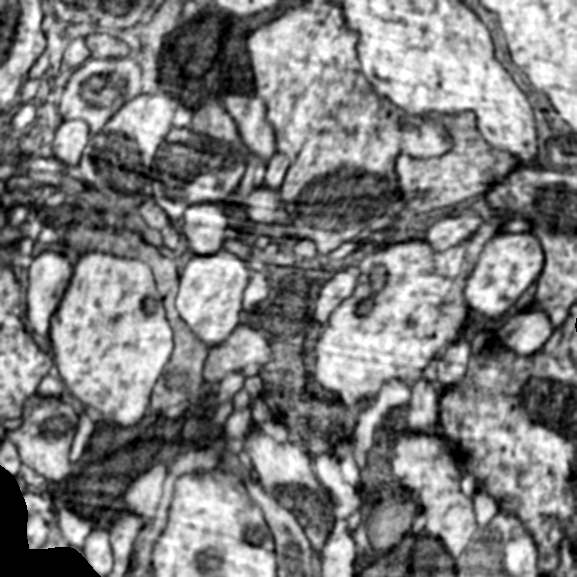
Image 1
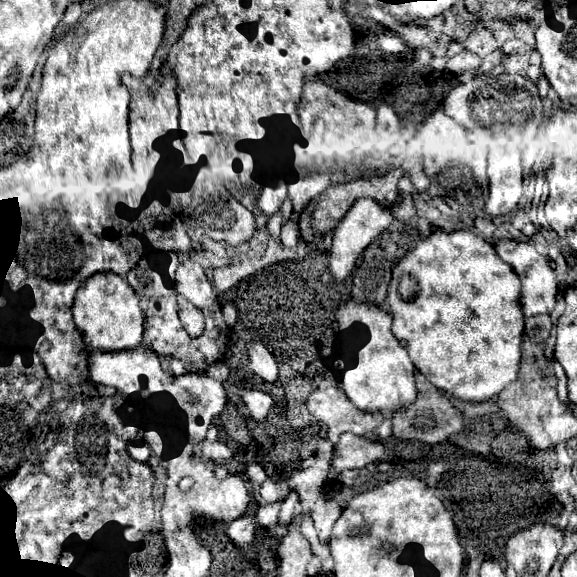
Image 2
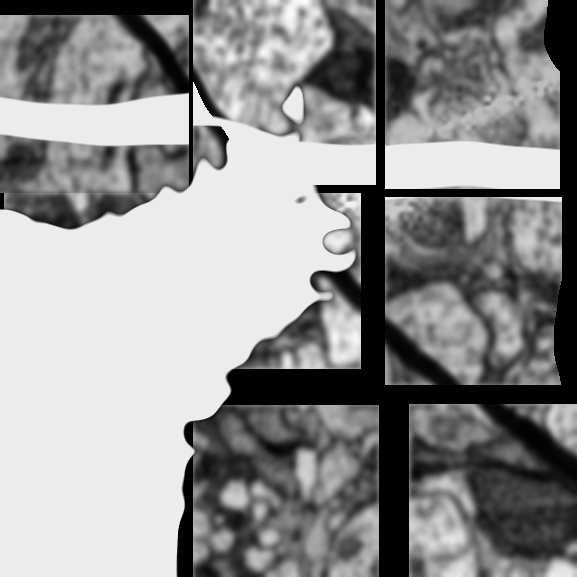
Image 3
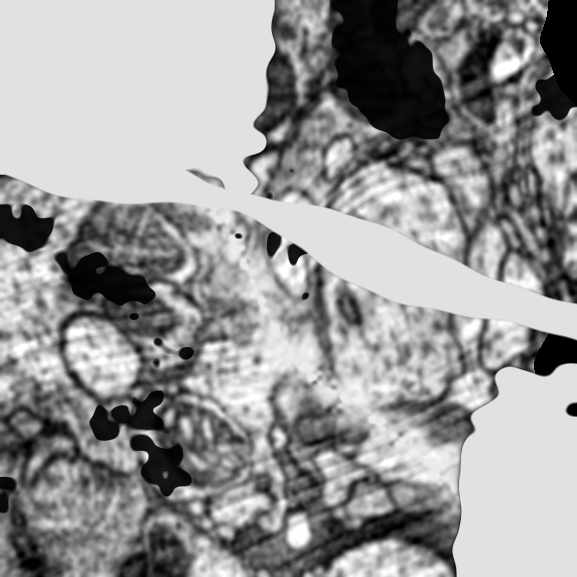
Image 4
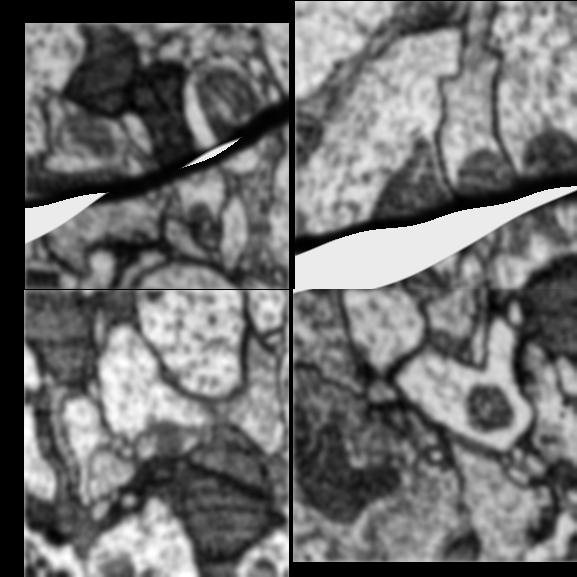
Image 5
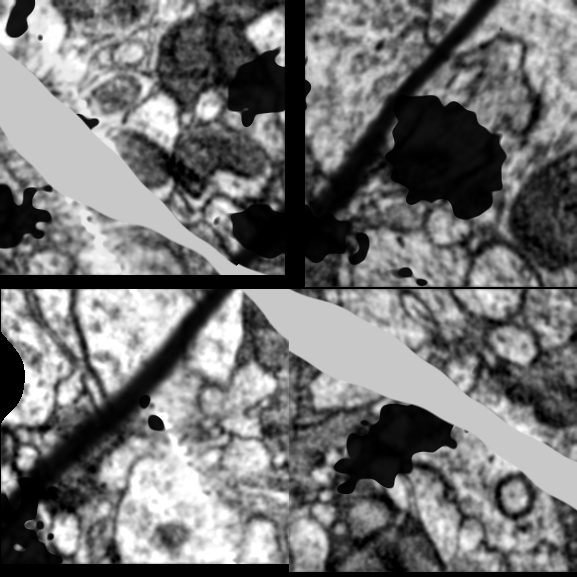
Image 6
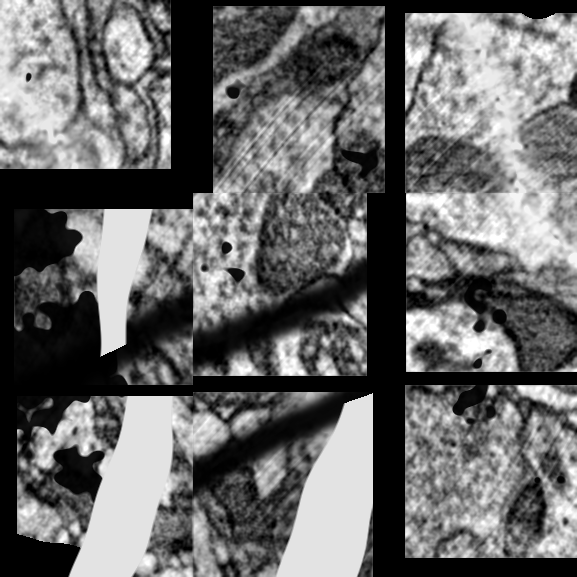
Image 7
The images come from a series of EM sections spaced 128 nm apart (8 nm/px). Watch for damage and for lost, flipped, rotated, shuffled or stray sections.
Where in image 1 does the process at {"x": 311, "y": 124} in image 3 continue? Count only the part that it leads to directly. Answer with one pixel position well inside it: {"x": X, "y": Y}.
{"x": 249, "y": 113}

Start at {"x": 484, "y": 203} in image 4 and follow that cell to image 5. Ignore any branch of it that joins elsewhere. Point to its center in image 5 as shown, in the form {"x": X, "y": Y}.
{"x": 198, "y": 182}

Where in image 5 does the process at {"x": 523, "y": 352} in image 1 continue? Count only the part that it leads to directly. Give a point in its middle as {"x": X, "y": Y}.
{"x": 441, "y": 387}

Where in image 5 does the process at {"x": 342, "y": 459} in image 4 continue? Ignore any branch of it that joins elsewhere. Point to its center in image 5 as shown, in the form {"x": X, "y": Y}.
{"x": 85, "y": 428}

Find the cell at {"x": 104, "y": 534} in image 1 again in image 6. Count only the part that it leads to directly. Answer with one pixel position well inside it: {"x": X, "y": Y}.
{"x": 65, "y": 527}

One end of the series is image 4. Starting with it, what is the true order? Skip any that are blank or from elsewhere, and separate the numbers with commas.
4, 7, 5, 2, 3, 6, 1

